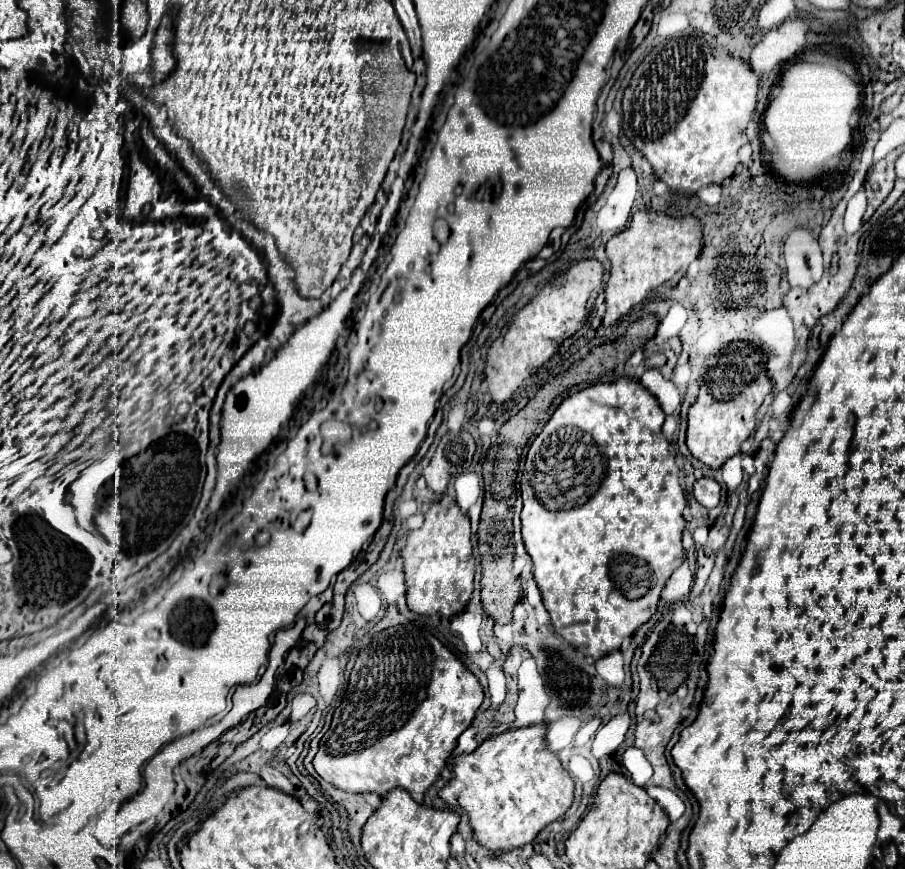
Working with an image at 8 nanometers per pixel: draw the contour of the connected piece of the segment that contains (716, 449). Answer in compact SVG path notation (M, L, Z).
M740 345L738 353L722 353L718 363L706 371L700 395L688 411L686 445L690 453L712 469L720 469L730 457L738 455L742 443L756 429L754 415L758 413L770 389L772 385L756 347Z

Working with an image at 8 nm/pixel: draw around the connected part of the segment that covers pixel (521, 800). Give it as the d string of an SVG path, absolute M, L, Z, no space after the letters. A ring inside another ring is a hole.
M532 725L486 739L476 751L454 761L454 779L440 791L448 805L468 813L474 841L490 853L530 845L574 801L574 781L548 749L544 735L544 725Z

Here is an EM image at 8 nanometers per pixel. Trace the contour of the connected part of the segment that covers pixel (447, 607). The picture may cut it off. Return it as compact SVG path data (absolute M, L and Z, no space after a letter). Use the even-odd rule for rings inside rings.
M434 503L428 509L424 525L408 533L402 559L406 575L406 601L410 611L418 615L438 613L444 617L454 617L466 609L472 595L474 557L470 541L470 519L456 503L450 503L448 507Z

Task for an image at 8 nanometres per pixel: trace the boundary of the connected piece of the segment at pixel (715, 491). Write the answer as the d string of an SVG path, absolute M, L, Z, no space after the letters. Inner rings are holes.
M702 477L694 483L694 497L698 499L698 503L702 503L704 507L712 509L720 503L720 485L710 479L710 477Z

